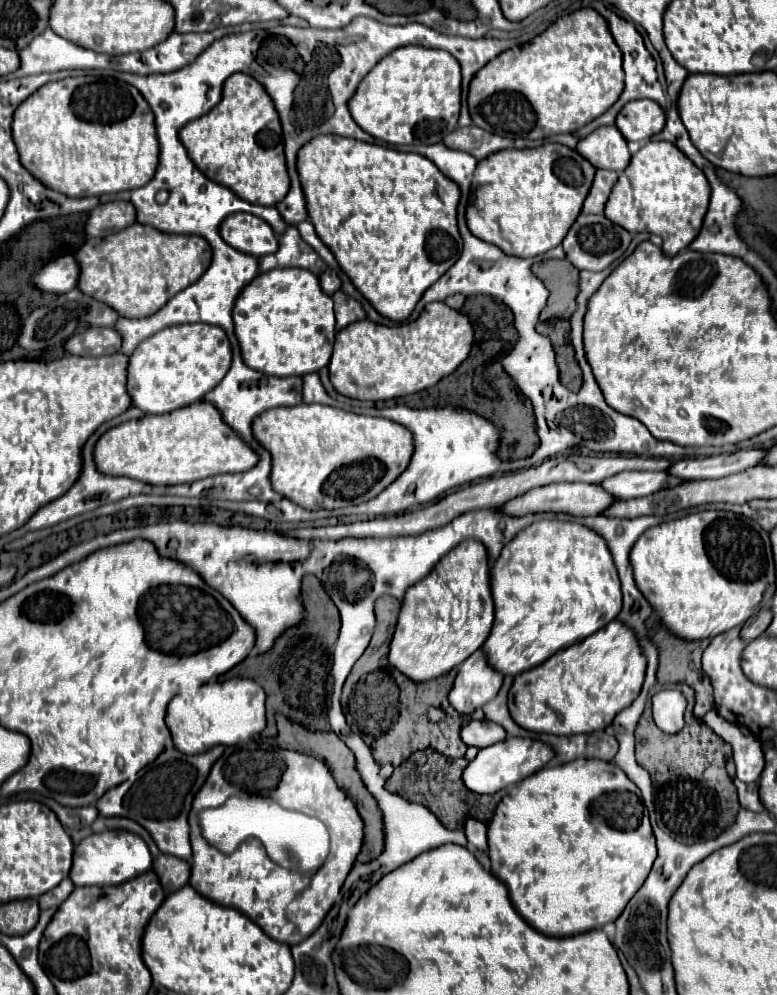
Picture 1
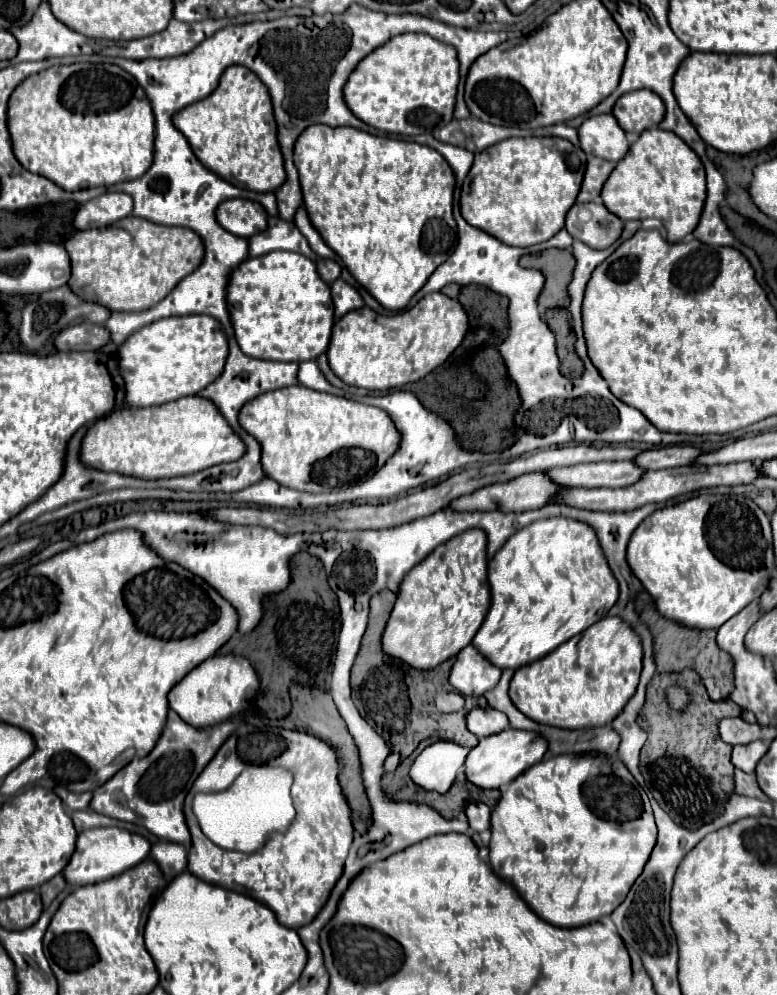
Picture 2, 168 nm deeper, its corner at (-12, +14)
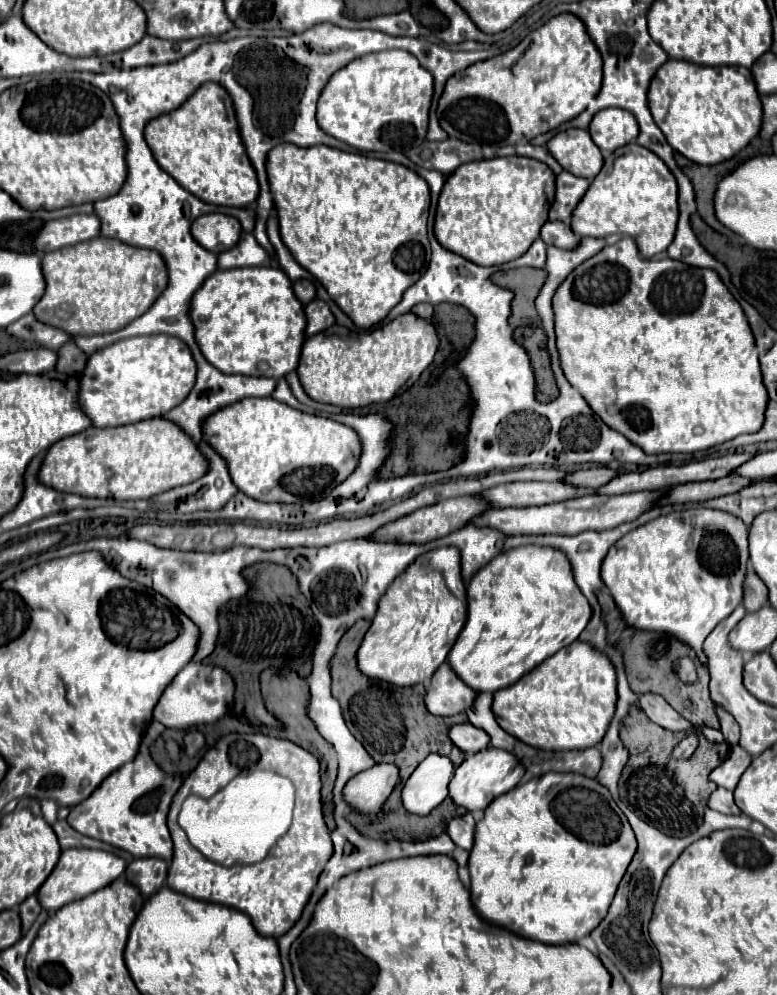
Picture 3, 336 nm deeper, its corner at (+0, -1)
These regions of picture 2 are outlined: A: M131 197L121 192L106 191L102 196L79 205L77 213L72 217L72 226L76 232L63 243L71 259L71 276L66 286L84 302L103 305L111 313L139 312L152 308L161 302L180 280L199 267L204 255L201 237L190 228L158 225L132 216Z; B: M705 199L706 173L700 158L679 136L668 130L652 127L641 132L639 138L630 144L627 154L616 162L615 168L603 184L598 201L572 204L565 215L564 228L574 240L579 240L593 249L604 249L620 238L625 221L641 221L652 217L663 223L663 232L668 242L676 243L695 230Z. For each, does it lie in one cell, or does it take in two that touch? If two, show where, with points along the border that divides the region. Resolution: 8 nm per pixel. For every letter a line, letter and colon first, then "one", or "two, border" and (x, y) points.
A: two, border (130, 215), (100, 228), (95, 227), (76, 231)
B: two, border (599, 199), (610, 211), (623, 223)

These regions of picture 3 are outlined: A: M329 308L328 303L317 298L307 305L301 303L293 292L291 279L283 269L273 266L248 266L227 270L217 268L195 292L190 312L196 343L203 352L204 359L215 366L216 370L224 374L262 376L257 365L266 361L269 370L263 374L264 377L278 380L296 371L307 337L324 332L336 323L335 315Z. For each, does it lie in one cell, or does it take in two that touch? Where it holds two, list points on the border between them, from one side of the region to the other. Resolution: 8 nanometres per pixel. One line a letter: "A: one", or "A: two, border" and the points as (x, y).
A: two, border (304, 305), (304, 314), (306, 316), (305, 333), (307, 336)

